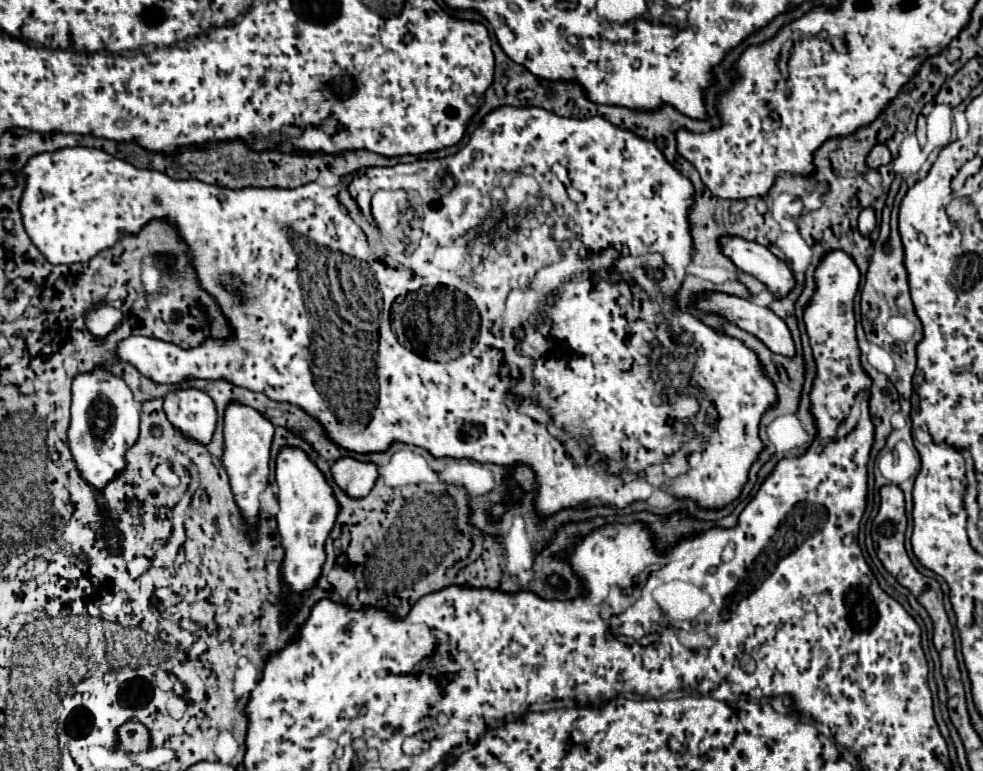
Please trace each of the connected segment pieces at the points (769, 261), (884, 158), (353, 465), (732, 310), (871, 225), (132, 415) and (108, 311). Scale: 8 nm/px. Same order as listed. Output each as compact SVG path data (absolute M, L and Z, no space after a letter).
M721 237L721 249L725 249L725 255L737 265L737 269L757 277L775 299L783 299L793 291L795 275L791 267L775 257L765 245L741 237Z
M875 145L873 147L873 153L869 153L869 167L873 167L873 169L877 169L877 167L881 167L881 165L887 165L887 163L891 163L891 151L885 147L885 145Z
M351 457L339 459L331 467L333 481L351 497L351 499L361 499L367 497L369 491L373 489L377 475L377 467L373 463L361 463Z
M703 293L703 295L697 295L697 309L705 311L705 313L719 313L721 317L733 321L741 329L759 337L773 353L779 353L779 355L785 355L785 357L795 357L795 343L793 343L789 327L769 307L759 307L753 301L745 301L741 297L733 297L733 295L727 295L727 293Z
M868 207L860 213L858 230L864 236L868 236L876 227L875 212L872 207Z
M97 367L93 373L83 373L73 379L73 403L67 441L73 463L89 487L103 491L113 479L125 473L125 453L137 443L137 437L139 411L137 403L133 401L133 393L123 379L111 375L103 367Z
M97 305L93 311L87 313L87 325L89 331L95 337L105 337L109 335L113 329L117 329L117 325L121 323L123 315L121 311L109 307L109 305Z

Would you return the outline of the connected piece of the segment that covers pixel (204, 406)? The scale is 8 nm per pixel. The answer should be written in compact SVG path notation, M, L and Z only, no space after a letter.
M197 389L173 391L165 397L163 409L169 423L179 429L179 433L201 445L209 445L217 425L217 411L209 395Z

